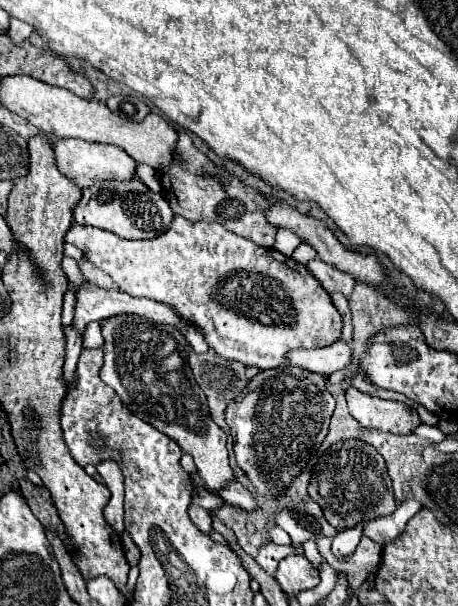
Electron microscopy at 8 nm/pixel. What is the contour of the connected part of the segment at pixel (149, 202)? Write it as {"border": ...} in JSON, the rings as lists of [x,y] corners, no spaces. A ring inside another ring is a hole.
{"border":[[[133,179],[129,183],[95,183],[91,187],[85,187],[79,205],[73,209],[73,219],[79,225],[93,225],[131,241],[143,241],[163,235],[173,223],[173,217],[175,213],[171,211],[163,195],[153,193],[139,179]]]}

